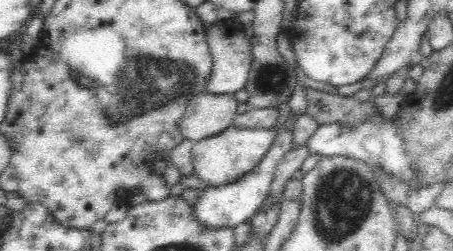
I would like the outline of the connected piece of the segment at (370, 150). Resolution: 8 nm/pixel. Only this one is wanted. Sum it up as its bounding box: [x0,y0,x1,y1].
[305,115,415,183]

